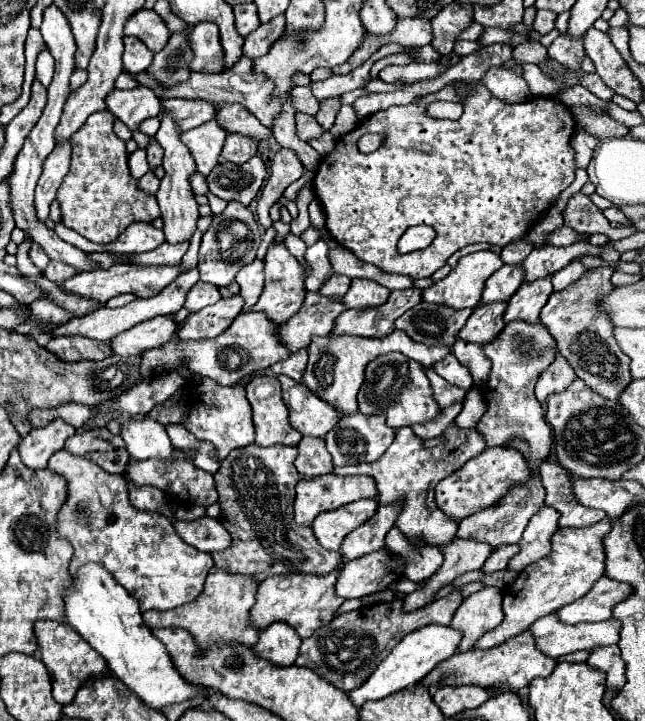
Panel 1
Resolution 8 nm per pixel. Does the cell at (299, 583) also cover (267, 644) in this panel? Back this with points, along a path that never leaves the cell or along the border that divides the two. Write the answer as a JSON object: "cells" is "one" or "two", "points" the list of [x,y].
{"cells":"two","points":[[260,631],[267,628],[269,624],[283,621],[292,626],[294,631],[300,636],[300,639],[302,639]]}

